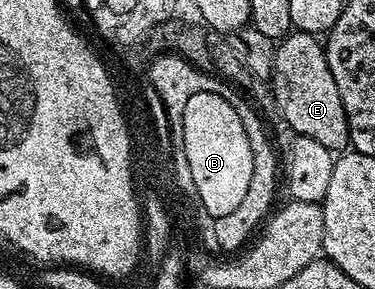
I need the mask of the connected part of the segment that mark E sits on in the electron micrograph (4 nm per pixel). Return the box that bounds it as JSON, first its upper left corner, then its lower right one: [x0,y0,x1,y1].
[271,30,350,154]

